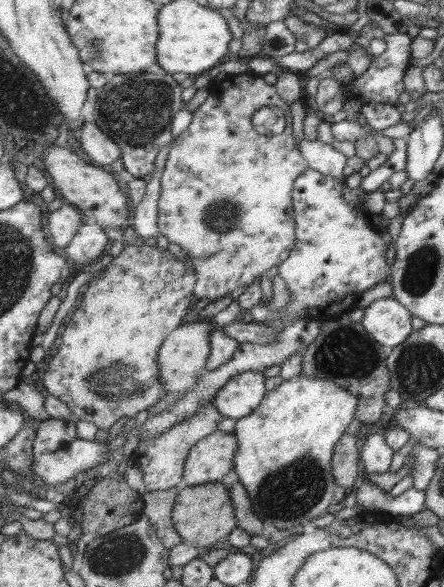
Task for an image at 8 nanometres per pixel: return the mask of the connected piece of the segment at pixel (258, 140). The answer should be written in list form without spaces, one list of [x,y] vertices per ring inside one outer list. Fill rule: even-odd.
[[[223,75],[218,79],[214,80],[212,85],[208,88],[209,95],[206,100],[201,104],[201,106],[192,114],[192,120],[188,129],[183,133],[174,138],[171,142],[170,152],[168,153],[168,158],[165,163],[165,167],[161,177],[161,191],[160,198],[158,199],[158,230],[160,234],[163,234],[168,238],[169,242],[174,242],[182,248],[183,252],[186,252],[189,256],[190,264],[192,265],[193,273],[195,277],[200,280],[200,283],[196,285],[196,298],[206,298],[206,300],[216,301],[221,298],[238,298],[248,285],[258,282],[258,280],[265,276],[266,271],[270,270],[272,266],[279,266],[279,264],[288,258],[290,251],[294,248],[295,243],[295,216],[294,207],[292,200],[293,188],[295,185],[295,180],[307,169],[309,164],[302,156],[301,150],[298,145],[294,144],[294,133],[292,133],[292,117],[290,114],[290,106],[287,102],[284,102],[274,86],[270,86],[265,82],[254,82],[252,90],[248,90],[250,94],[250,100],[252,100],[252,108],[250,110],[244,110],[244,112],[216,112],[216,106],[214,106],[214,85],[218,85],[218,90],[224,92],[224,88],[228,86],[228,77],[239,77],[236,75]],[[264,104],[268,106],[276,106],[286,112],[286,126],[282,133],[276,136],[264,136],[258,134],[254,127],[252,126],[251,119],[252,115],[256,110],[264,107]]]

